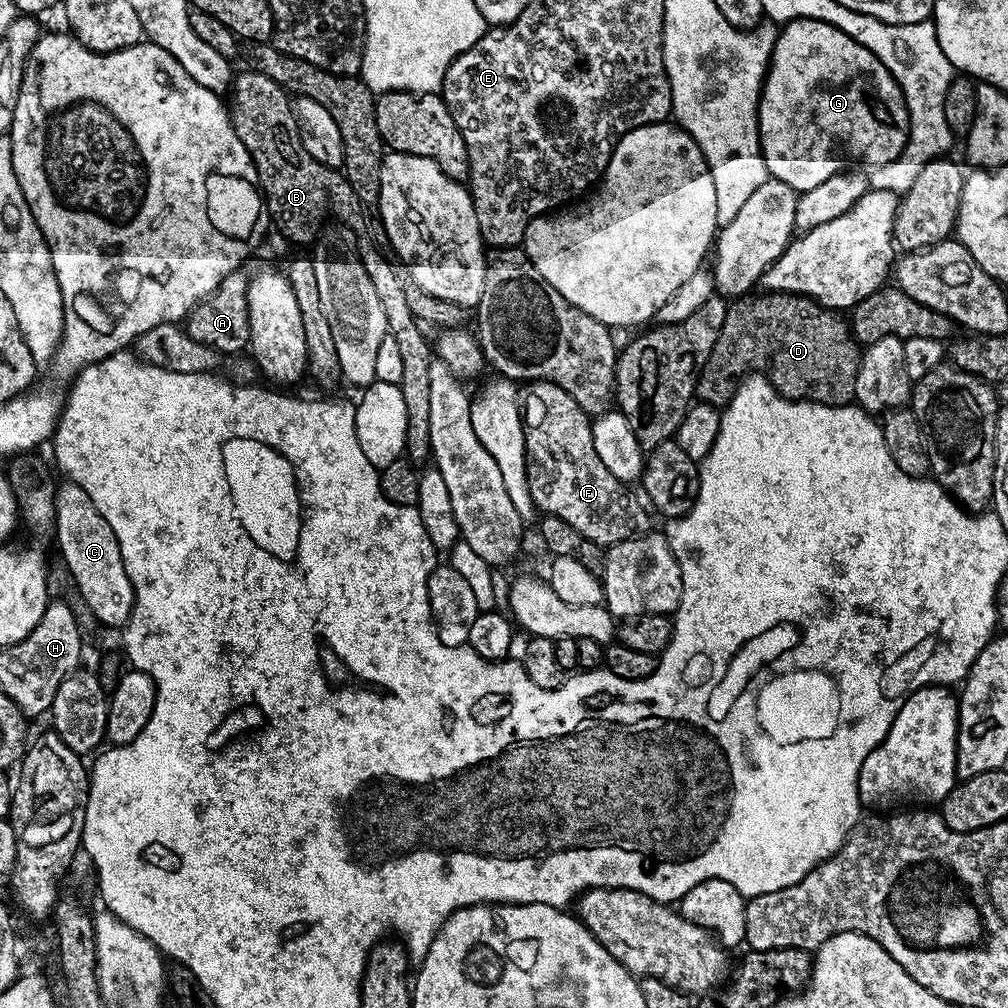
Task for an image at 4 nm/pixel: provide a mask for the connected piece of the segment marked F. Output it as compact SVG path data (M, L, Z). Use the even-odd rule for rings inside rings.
M549 380L525 383L519 393L519 407L525 428L529 494L541 513L570 522L578 534L601 546L649 531L649 509L643 503L640 505L627 492L629 489L603 466L594 450L588 414L560 386Z

